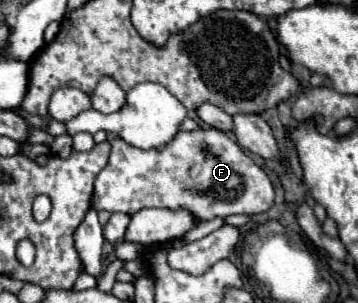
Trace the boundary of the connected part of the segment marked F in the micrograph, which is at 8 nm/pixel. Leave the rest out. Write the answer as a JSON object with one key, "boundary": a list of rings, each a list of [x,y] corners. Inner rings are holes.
{"boundary":[[[195,130],[195,132],[179,132],[165,150],[137,150],[129,146],[125,140],[117,138],[111,142],[109,164],[101,170],[95,180],[93,192],[93,208],[107,212],[125,212],[133,215],[143,208],[187,208],[195,214],[197,220],[211,220],[215,216],[231,216],[231,214],[261,214],[273,206],[275,192],[269,176],[239,150],[237,142],[221,130]]]}

